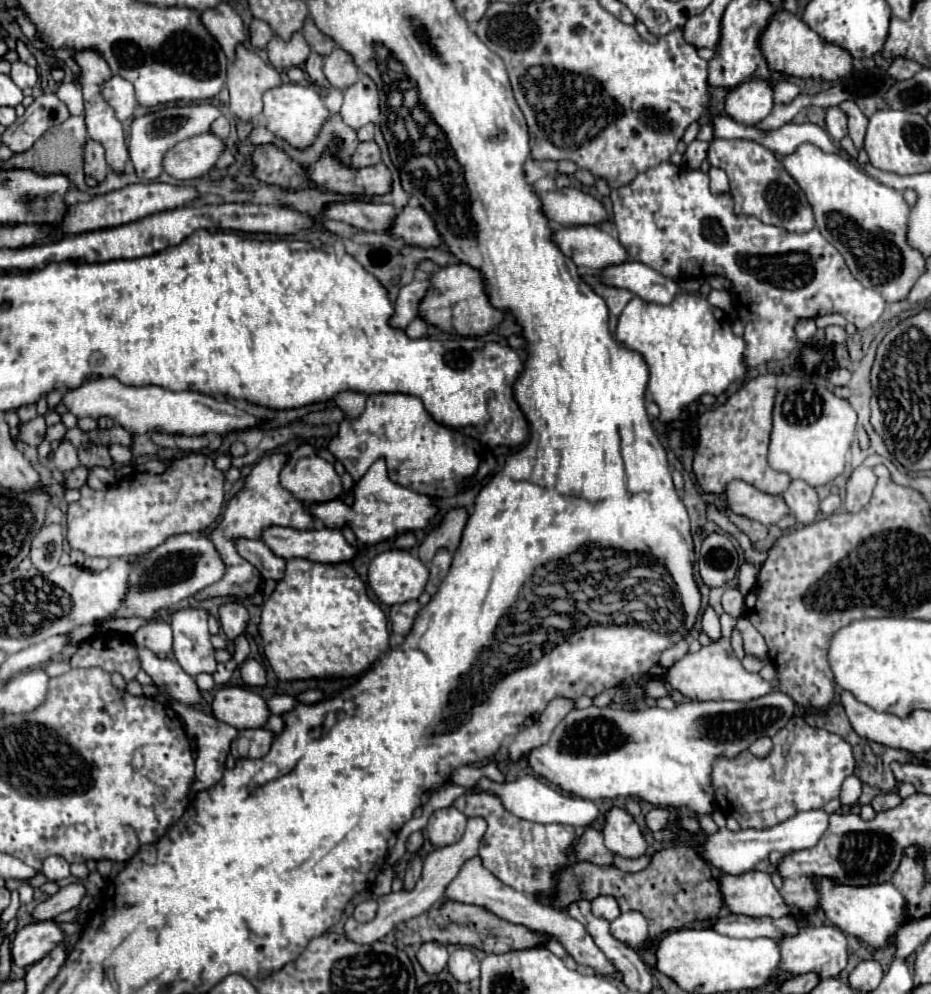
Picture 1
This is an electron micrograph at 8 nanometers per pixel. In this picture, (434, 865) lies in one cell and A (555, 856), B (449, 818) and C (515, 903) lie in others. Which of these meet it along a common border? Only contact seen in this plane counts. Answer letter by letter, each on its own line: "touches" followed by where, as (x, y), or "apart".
A: touches (484, 832)
B: touches (448, 845)
C: touches (456, 874)

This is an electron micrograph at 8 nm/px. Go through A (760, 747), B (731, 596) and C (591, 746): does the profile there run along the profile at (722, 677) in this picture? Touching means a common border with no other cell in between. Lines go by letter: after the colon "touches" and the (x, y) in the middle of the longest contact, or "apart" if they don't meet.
A: apart
B: touches (731, 615)
C: touches (731, 700)

